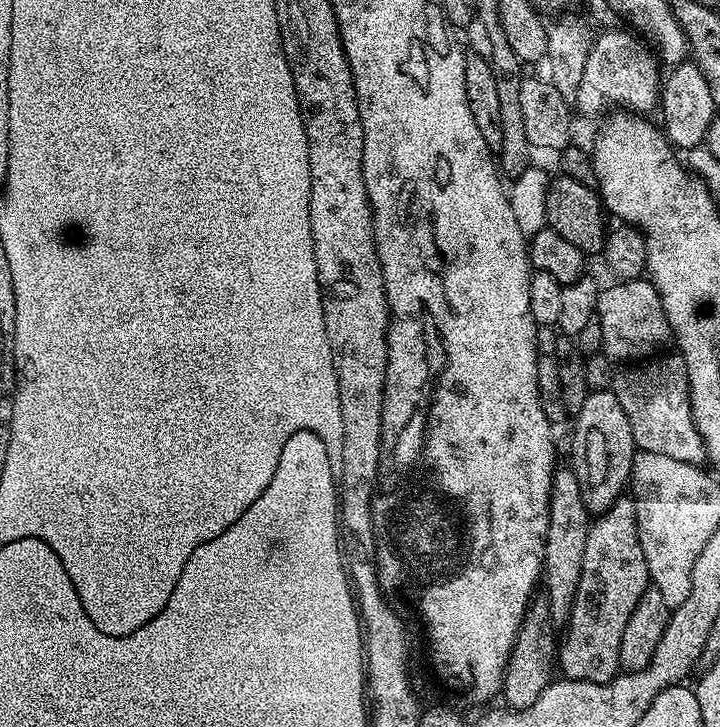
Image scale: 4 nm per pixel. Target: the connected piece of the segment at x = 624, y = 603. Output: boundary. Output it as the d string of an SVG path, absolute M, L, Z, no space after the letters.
M619 498L599 513L589 523L586 550L582 557L581 577L578 578L577 594L566 623L568 633L563 633L558 644L558 668L567 679L582 682L608 683L621 671L620 651L622 650L622 630L626 630L626 622L630 622L630 614L634 614L634 606L642 598L642 594L650 586L646 554L642 554L642 542L638 538L636 511L631 498Z

